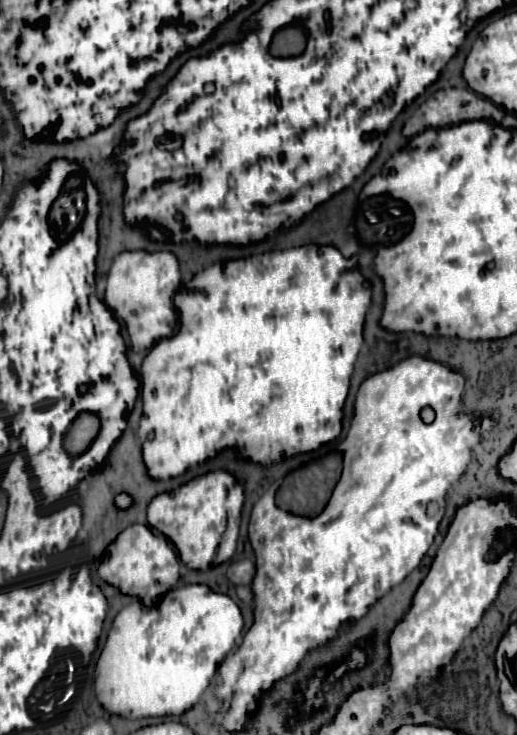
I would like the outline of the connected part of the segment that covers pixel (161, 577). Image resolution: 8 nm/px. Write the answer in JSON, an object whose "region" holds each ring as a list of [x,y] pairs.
{"region":[[[131,525],[107,545],[97,573],[103,583],[117,587],[123,595],[137,597],[143,607],[149,609],[179,581],[179,559],[173,545],[163,535],[147,525]]]}

